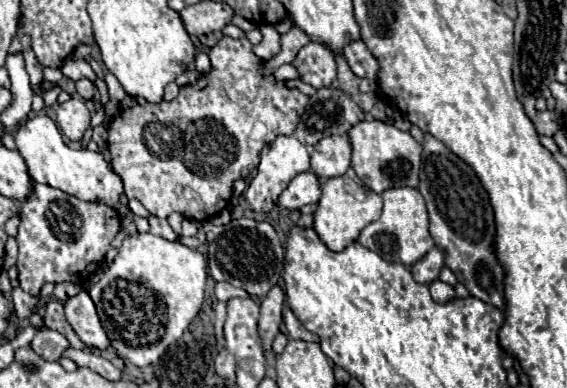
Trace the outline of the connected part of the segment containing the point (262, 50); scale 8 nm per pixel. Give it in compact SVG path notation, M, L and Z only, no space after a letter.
M262 25L260 27L264 39L252 49L260 59L268 61L270 57L274 57L280 51L280 35L276 33L276 29L272 25Z

